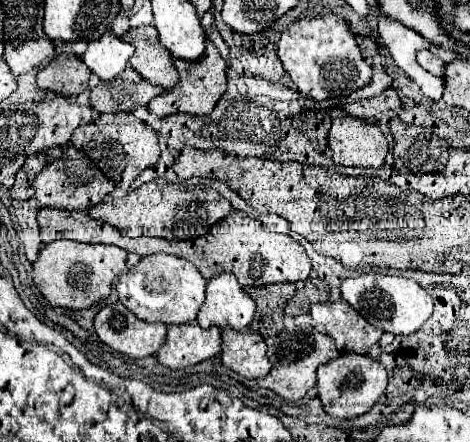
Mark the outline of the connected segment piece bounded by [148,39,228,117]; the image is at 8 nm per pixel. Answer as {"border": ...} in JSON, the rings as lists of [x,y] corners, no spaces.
{"border":[[[206,39],[206,51],[198,61],[186,61],[186,59],[174,59],[176,69],[180,73],[180,81],[174,85],[174,89],[158,95],[148,109],[156,113],[158,117],[172,115],[172,113],[190,113],[190,115],[206,115],[210,113],[218,99],[226,93],[228,87],[228,77],[226,77],[226,61],[220,57],[218,47]]]}

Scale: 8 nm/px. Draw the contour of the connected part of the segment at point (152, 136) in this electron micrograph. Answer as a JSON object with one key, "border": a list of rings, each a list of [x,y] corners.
{"border":[[[102,113],[98,119],[80,125],[70,143],[84,151],[100,167],[100,171],[122,189],[128,189],[138,173],[154,165],[160,157],[156,131],[144,121],[136,119],[132,113]]]}

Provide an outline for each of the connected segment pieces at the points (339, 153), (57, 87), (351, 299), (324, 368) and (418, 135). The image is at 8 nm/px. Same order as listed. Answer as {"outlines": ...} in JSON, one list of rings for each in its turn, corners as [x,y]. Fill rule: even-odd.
{"outlines":[[[[336,117],[330,127],[328,143],[336,165],[380,167],[388,153],[388,143],[374,119]]],[[[62,53],[52,59],[42,71],[38,71],[38,87],[50,89],[62,97],[72,97],[82,93],[88,87],[90,69],[78,55]]],[[[364,273],[354,279],[344,279],[340,285],[342,299],[348,301],[366,321],[392,335],[410,335],[418,331],[434,311],[434,299],[414,279],[386,273]]],[[[342,353],[340,357],[324,363],[318,367],[318,397],[324,405],[324,411],[338,419],[350,419],[356,415],[362,415],[372,409],[372,405],[378,401],[378,397],[384,393],[388,385],[386,367],[372,359],[370,355],[358,355],[358,353]]],[[[398,117],[388,123],[394,135],[394,169],[402,173],[442,171],[450,157],[450,143],[428,127],[408,125]]]]}

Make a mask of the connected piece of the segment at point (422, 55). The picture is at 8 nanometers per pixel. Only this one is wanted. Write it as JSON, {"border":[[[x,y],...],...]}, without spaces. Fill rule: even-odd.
{"border":[[[428,49],[418,51],[418,63],[420,63],[426,71],[430,71],[432,75],[444,77],[444,63],[442,63],[434,53],[430,53]]]}

